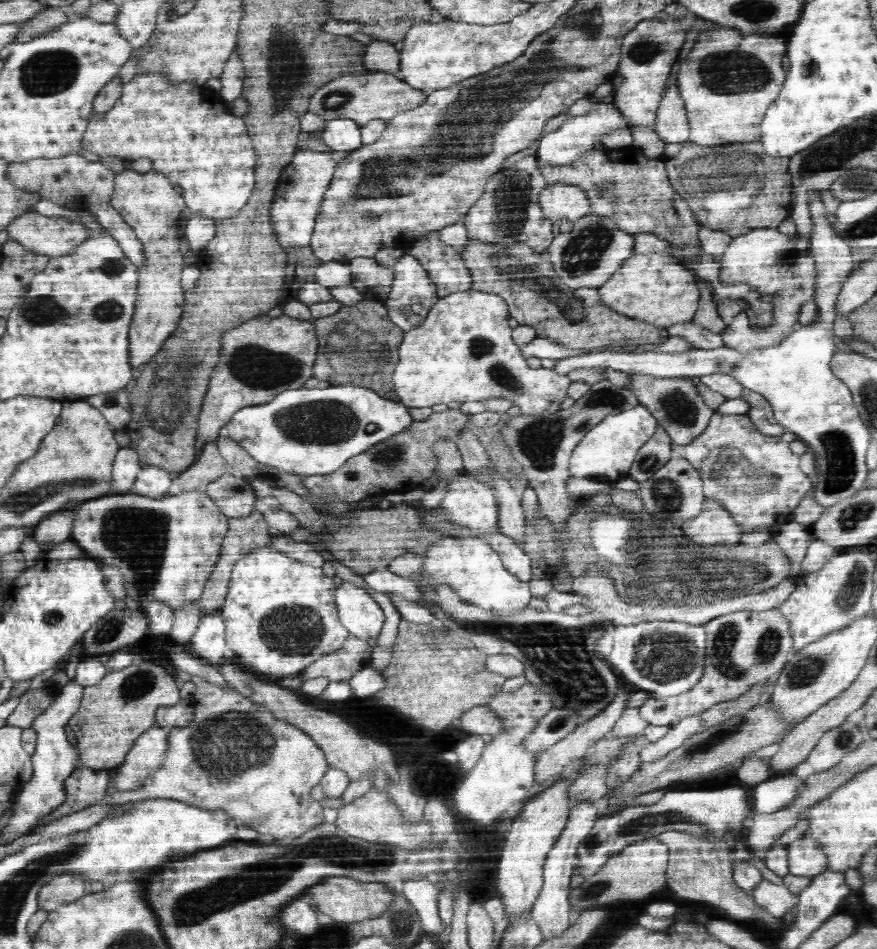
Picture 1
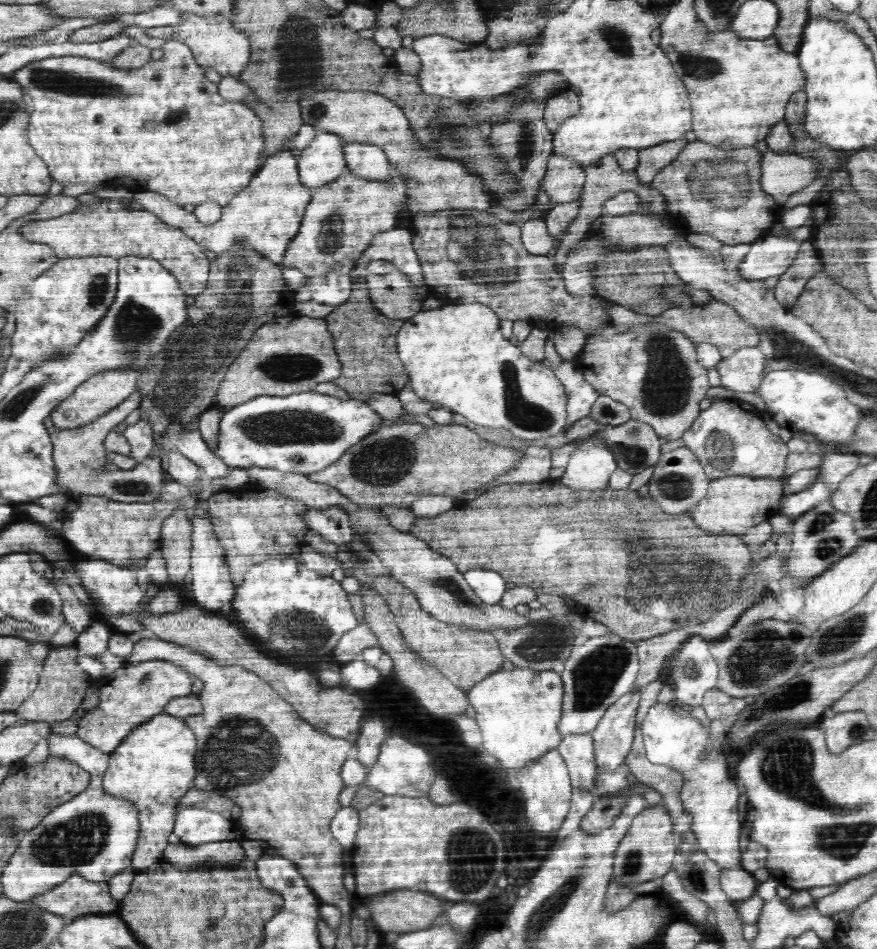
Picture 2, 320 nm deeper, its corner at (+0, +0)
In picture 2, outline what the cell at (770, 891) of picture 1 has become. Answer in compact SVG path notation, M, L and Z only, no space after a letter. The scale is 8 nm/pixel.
M742 867L721 869L719 881L722 891L734 903L750 900L752 896L755 896L759 885L752 873L744 870Z

